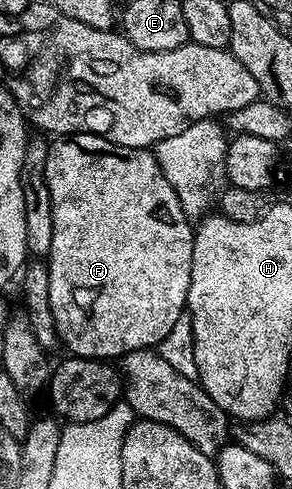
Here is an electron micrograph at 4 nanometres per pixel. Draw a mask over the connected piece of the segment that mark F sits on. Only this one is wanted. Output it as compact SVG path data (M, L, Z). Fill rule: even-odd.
M58 136L53 141L50 155L46 158L44 181L48 184L52 210L52 248L48 255L51 308L61 345L63 347L66 345L70 349L67 351L74 356L106 356L102 354L125 356L139 348L157 347L180 317L180 312L187 309L186 287L188 275L192 272L195 227L191 225L192 222L187 218L184 208L178 205L177 194L170 186L169 180L162 177L161 166L155 161L153 153L109 144L82 146L83 139L78 136Z

